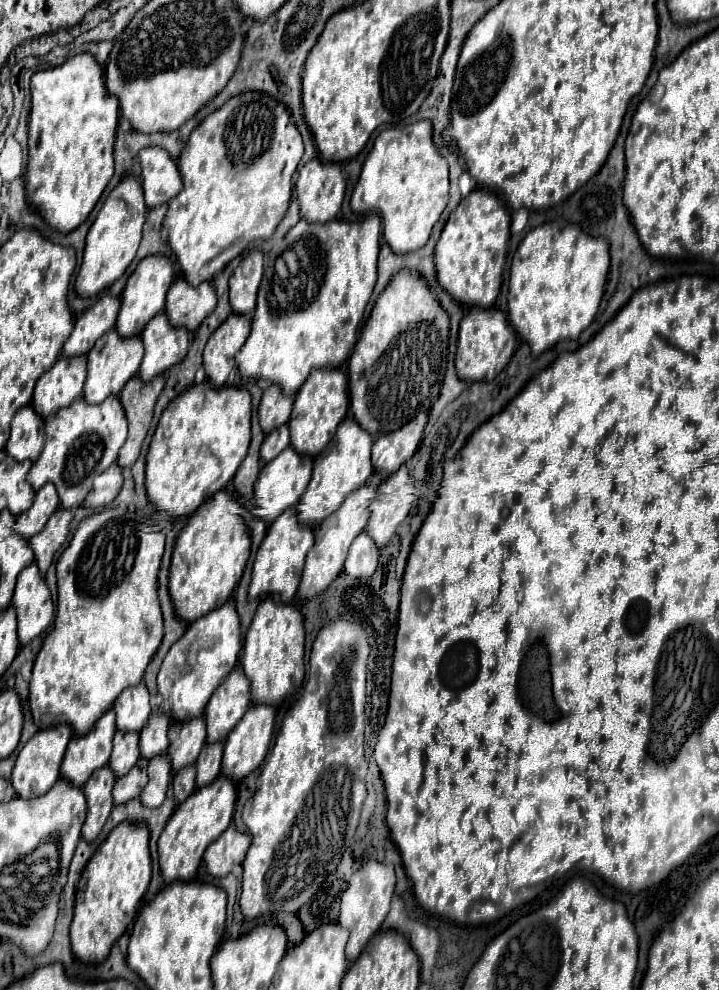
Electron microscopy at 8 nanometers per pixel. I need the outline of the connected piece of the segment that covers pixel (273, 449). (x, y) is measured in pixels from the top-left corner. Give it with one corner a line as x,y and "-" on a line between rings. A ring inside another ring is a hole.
279,426
279,428
275,428
275,432
269,432
265,436
265,442
261,446
261,458
265,462
271,462
287,446
289,446
289,428
287,426

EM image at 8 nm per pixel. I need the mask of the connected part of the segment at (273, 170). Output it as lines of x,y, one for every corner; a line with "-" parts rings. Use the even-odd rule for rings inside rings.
247,92
227,100
191,132
177,162
183,176
183,190
169,202
163,220
169,246
185,274
185,280
191,284
211,280
253,240
267,240
275,234
277,224
289,208
293,174
301,156
303,140
291,122
291,114
275,98
261,92

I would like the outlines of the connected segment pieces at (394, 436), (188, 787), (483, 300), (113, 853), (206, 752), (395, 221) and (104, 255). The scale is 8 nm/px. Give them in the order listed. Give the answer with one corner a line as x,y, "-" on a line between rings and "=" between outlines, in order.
419,412
419,416
415,416
415,420
407,422
403,428
376,438
371,450
374,469
391,474
405,464
419,448
425,424
427,412
=
187,766
179,770
173,778
173,794
177,802
183,802
193,792
195,792
195,766
=
481,188
465,196
451,212
435,248
435,268
439,284
451,294
453,300
463,306
479,308
489,308
495,304
501,290
509,226
511,216
505,202
=
121,822
97,848
77,886
75,916
71,922
71,948
79,960
85,964
99,964
109,956
111,946
135,920
137,906
149,886
149,878
149,830
145,824
=
223,742
207,744
197,758
197,788
211,784
221,772
221,758
223,758
=
419,120
405,128
387,128
381,130
373,142
373,148
363,164
361,176
355,184
351,196
351,208
355,214
364,214
379,210
383,218
383,240
395,254
411,254
425,246
435,222
439,220
441,212
449,202
449,164
437,152
433,144
433,132
429,120
=
127,176
121,180
121,184
117,188
111,190
111,194
107,196
105,204
101,206
101,210
87,234
83,264
75,278
75,292
81,298
97,296
101,290
105,290
107,286
111,286
115,280
119,280
123,276
123,272
127,270
127,266
133,262
133,258
137,254
145,218
147,218
147,206
143,202
141,184
133,176

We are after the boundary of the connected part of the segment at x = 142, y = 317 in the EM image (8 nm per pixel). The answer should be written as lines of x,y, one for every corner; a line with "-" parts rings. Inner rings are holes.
147,256
139,262
139,266
129,276
127,286
121,294
121,310
119,310
119,318
117,318
117,326
115,326
119,336
123,336
123,338
139,336
143,332
145,324
155,314
163,312
165,296
167,296
171,282
173,282
173,264
167,256

